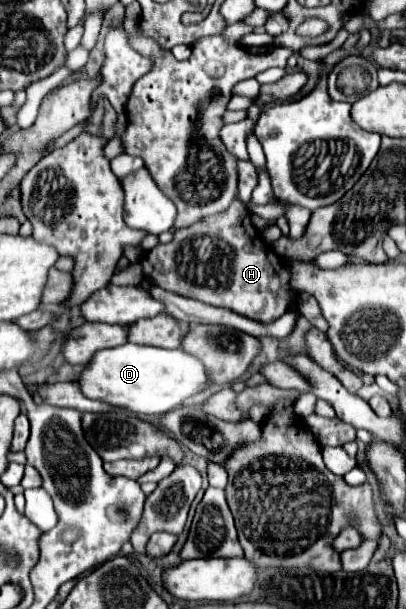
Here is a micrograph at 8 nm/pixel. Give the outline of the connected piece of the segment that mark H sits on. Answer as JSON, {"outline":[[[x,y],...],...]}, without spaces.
{"outline":[[[239,199],[225,213],[207,217],[187,229],[177,229],[175,239],[147,251],[141,265],[145,277],[151,275],[165,291],[227,307],[261,323],[275,321],[297,301],[297,291],[291,287],[291,271],[259,237],[251,225],[249,209]]]}

